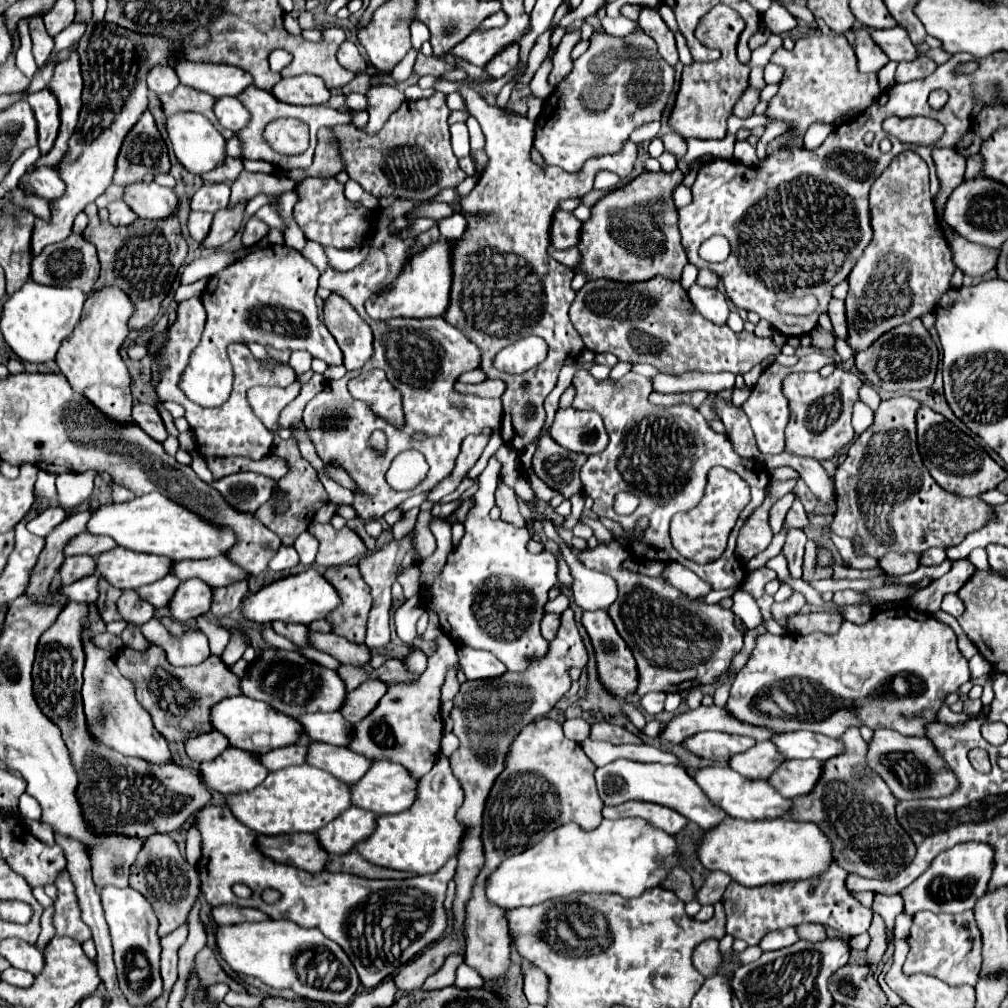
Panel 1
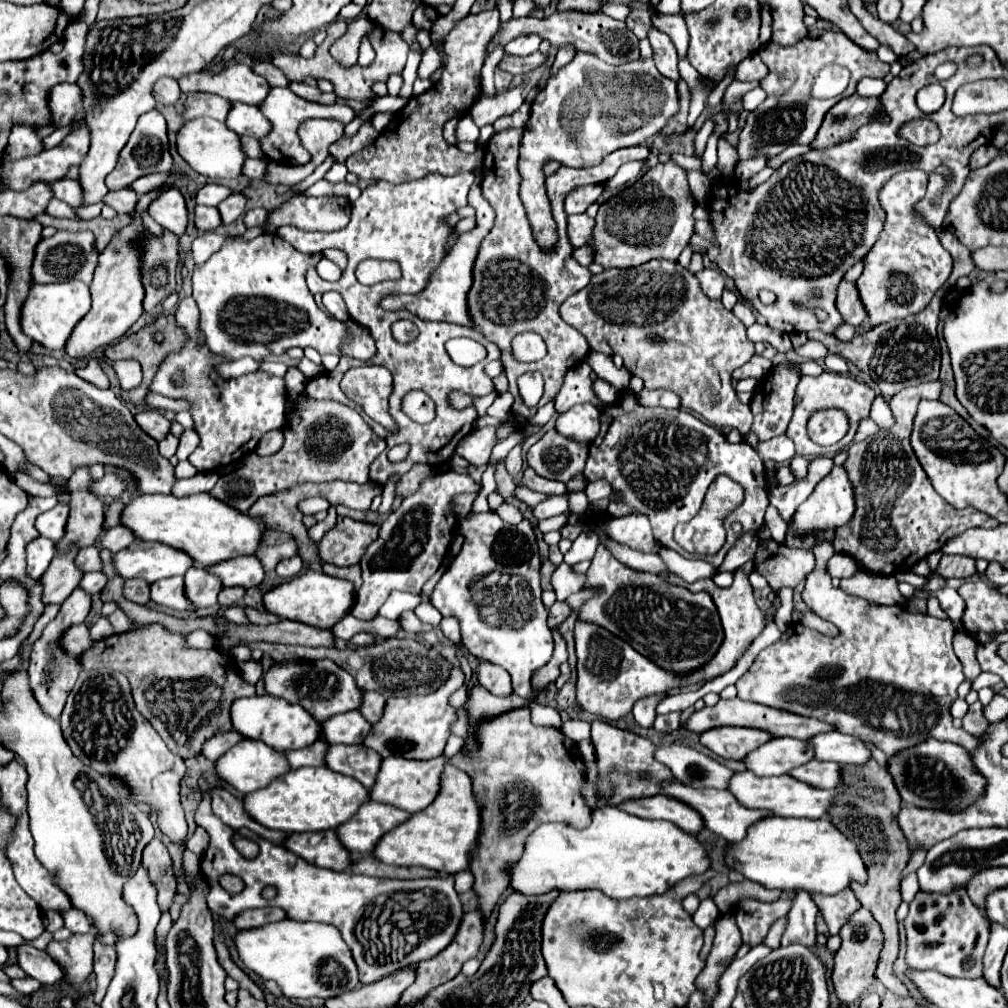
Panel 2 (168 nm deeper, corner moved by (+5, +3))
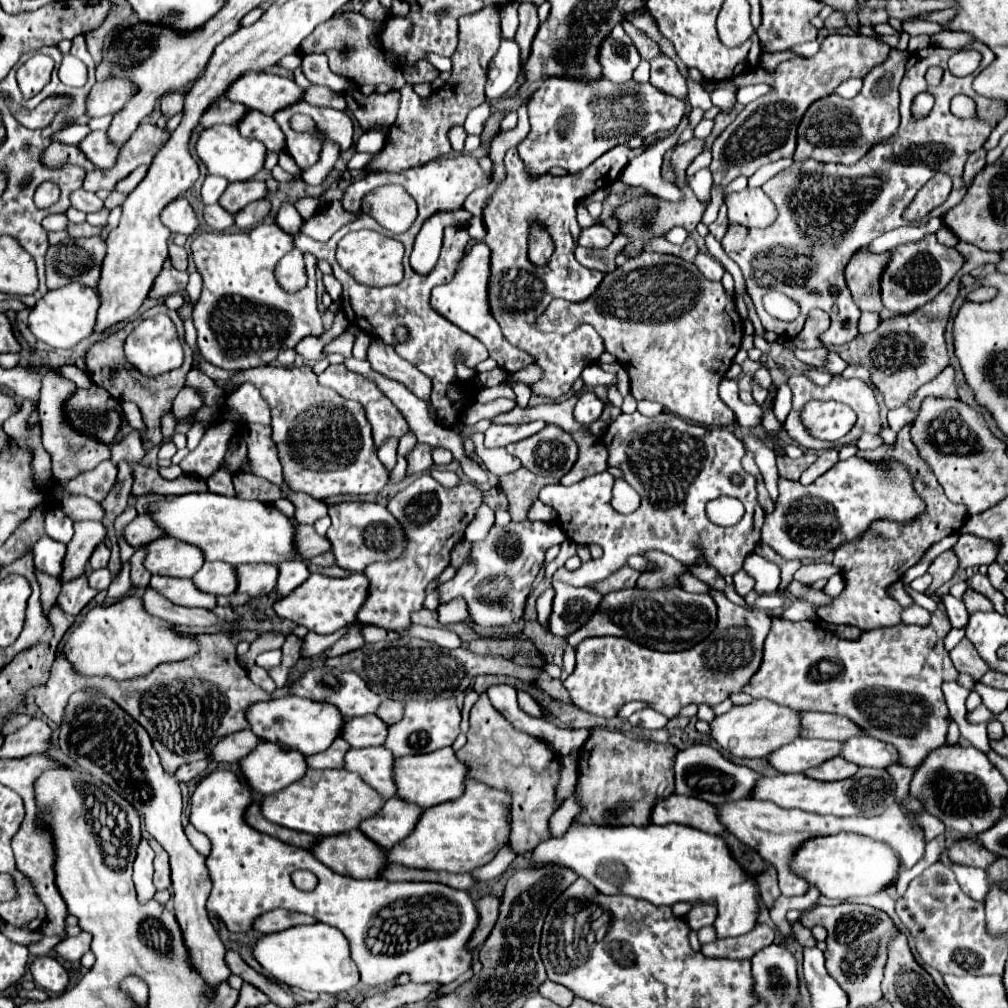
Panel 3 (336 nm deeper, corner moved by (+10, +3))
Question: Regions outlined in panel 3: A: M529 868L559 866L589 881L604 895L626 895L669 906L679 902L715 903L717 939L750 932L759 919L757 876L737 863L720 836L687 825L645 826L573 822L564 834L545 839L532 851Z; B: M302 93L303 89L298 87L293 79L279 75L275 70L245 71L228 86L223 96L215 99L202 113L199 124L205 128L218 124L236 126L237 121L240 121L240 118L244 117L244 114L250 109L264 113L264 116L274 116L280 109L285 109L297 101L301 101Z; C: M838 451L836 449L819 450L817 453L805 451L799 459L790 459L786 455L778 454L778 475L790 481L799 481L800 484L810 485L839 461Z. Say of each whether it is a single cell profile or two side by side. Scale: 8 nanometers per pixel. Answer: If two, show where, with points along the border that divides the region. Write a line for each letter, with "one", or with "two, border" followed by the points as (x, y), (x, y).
A: one
B: two, border (223, 96), (243, 104), (248, 109)
C: two, border (816, 453), (815, 459), (801, 473), (799, 480)

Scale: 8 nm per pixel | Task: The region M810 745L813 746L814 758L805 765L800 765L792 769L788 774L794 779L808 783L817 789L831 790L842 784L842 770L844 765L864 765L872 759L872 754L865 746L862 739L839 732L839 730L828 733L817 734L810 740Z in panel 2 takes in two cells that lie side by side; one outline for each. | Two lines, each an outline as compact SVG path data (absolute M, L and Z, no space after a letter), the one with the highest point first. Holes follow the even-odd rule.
M839 732L817 734L810 740L814 758L823 761L835 761L841 766L864 765L872 759L872 754L862 739Z
M813 758L805 765L792 769L788 774L794 779L808 783L817 789L831 790L842 784L843 766L835 761Z

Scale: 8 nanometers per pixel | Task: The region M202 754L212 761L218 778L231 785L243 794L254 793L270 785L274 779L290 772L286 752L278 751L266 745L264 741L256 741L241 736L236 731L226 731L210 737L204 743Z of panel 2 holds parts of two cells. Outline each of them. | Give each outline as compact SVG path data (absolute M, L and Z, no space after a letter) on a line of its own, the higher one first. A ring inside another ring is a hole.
M234 730L219 733L214 737L210 737L204 743L202 754L215 764L233 745L237 745L237 743L245 738L245 736L241 736L241 733L237 733Z
M247 738L237 745L233 745L225 755L215 762L214 767L218 778L223 783L231 785L243 794L254 793L254 791L267 787L274 779L286 775L291 769L288 760L286 760L286 752L273 749L264 741Z

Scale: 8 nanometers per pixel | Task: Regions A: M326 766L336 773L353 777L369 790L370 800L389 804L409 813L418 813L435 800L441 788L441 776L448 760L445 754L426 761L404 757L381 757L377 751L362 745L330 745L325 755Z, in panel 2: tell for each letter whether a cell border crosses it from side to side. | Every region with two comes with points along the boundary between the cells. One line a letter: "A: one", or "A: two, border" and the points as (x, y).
A: two, border (384, 758), (377, 774), (369, 789)

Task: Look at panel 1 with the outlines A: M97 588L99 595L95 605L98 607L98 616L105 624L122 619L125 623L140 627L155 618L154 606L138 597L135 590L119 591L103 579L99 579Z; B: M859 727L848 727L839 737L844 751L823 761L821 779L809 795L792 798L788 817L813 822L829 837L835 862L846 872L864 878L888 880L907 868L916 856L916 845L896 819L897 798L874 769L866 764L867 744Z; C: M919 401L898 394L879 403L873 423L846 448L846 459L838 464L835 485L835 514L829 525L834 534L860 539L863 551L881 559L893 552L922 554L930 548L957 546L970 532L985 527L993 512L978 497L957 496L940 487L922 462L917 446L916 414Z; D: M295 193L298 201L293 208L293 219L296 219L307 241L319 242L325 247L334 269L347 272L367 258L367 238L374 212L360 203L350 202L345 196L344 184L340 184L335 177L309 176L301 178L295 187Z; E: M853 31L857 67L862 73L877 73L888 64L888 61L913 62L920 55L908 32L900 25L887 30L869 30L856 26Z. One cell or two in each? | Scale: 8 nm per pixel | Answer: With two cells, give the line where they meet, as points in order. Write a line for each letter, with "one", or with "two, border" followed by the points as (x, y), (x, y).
A: two, border (122, 591), (116, 601), (116, 610), (121, 618)
B: one
C: one
D: two, border (366, 243), (363, 242), (347, 250), (330, 246), (325, 247)
E: two, border (870, 30), (871, 39), (889, 60)

